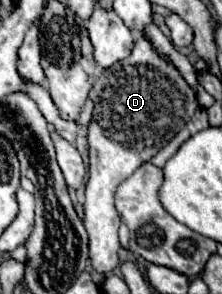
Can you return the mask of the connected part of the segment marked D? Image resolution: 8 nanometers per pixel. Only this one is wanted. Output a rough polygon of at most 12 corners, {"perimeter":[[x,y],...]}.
{"perimeter":[[144,37],[90,91],[84,225],[120,263],[116,187],[200,103]]}

